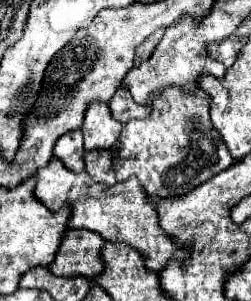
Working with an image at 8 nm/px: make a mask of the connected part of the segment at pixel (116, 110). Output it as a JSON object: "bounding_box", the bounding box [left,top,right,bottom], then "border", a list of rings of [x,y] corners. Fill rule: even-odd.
{"bounding_box":[110,87,150,123],"border":[[[120,87],[116,91],[116,95],[110,99],[110,109],[112,109],[112,115],[116,115],[116,119],[120,119],[122,123],[128,123],[130,119],[142,119],[142,117],[150,115],[150,107],[136,105],[130,99],[130,93],[124,87]]]}

